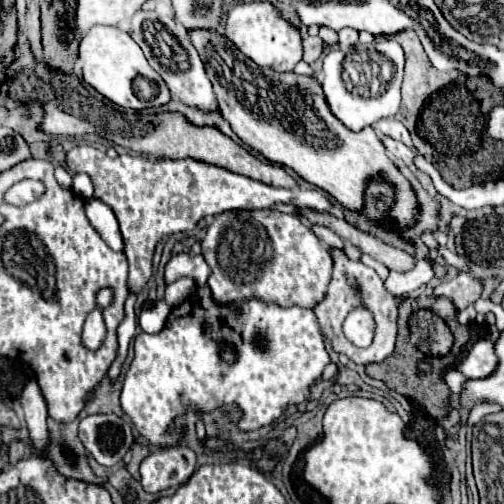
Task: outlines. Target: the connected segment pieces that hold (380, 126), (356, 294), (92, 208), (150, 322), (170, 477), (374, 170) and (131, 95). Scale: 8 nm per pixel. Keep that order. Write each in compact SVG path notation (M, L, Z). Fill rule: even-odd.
M386 117L386 119L382 119L382 121L376 123L376 129L378 129L378 133L388 135L388 137L398 139L398 141L404 141L404 145L412 147L410 133L408 133L408 129L404 127L404 123L400 123L398 119L394 119L394 117Z
M330 247L330 255L332 255L332 261L334 261L334 265L332 265L332 279L328 283L326 297L314 307L314 315L318 319L322 335L330 341L330 345L332 345L332 349L336 353L346 355L354 363L368 365L368 363L384 361L394 351L394 341L396 341L396 317L398 317L396 299L386 291L384 281L376 275L376 271L370 269L370 267L366 267L360 259L358 261L348 259L348 255L344 253L344 249L338 249L338 247ZM358 307L368 309L372 313L372 317L374 317L374 323L376 323L374 341L366 349L360 349L360 347L352 345L344 337L344 331L342 331L342 323L344 323L346 315L352 309L358 309Z
M98 197L84 199L84 211L86 211L90 225L100 233L106 245L112 247L114 251L122 251L122 235L120 235L114 211Z
M164 301L156 303L154 309L144 309L140 313L140 327L142 327L142 331L146 331L146 333L162 331L168 315L170 315L170 307Z
M186 445L156 449L140 465L142 487L148 493L176 487L192 475L194 467L196 453Z
M192 31L190 39L206 65L208 79L216 87L220 113L244 143L262 153L268 161L294 169L304 181L328 191L352 211L362 209L366 179L380 173L396 187L396 203L390 209L390 219L394 225L410 227L416 223L418 207L412 187L386 155L374 129L364 127L356 133L344 127L332 115L324 99L322 85L316 77L302 77L294 71L272 75L272 69L268 69L266 77L260 71L252 71L252 67L258 65L240 55L228 39L214 31ZM242 61L250 61L250 71L240 69L248 67L248 63Z
M102 25L92 27L80 41L78 59L82 61L84 83L88 83L100 95L104 95L106 99L110 99L120 107L144 109L144 107L160 107L166 101L170 101L168 87L164 87L160 75L156 75L156 71L148 67L144 53L126 31Z

